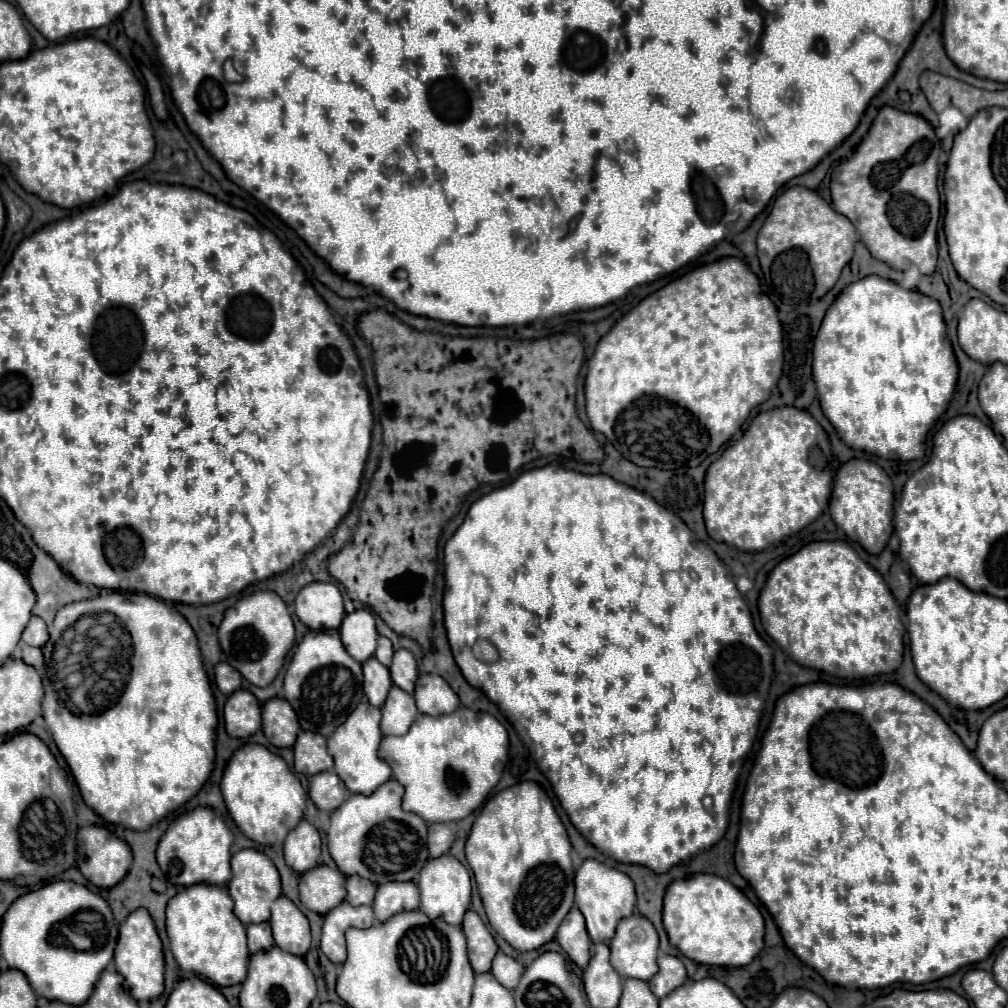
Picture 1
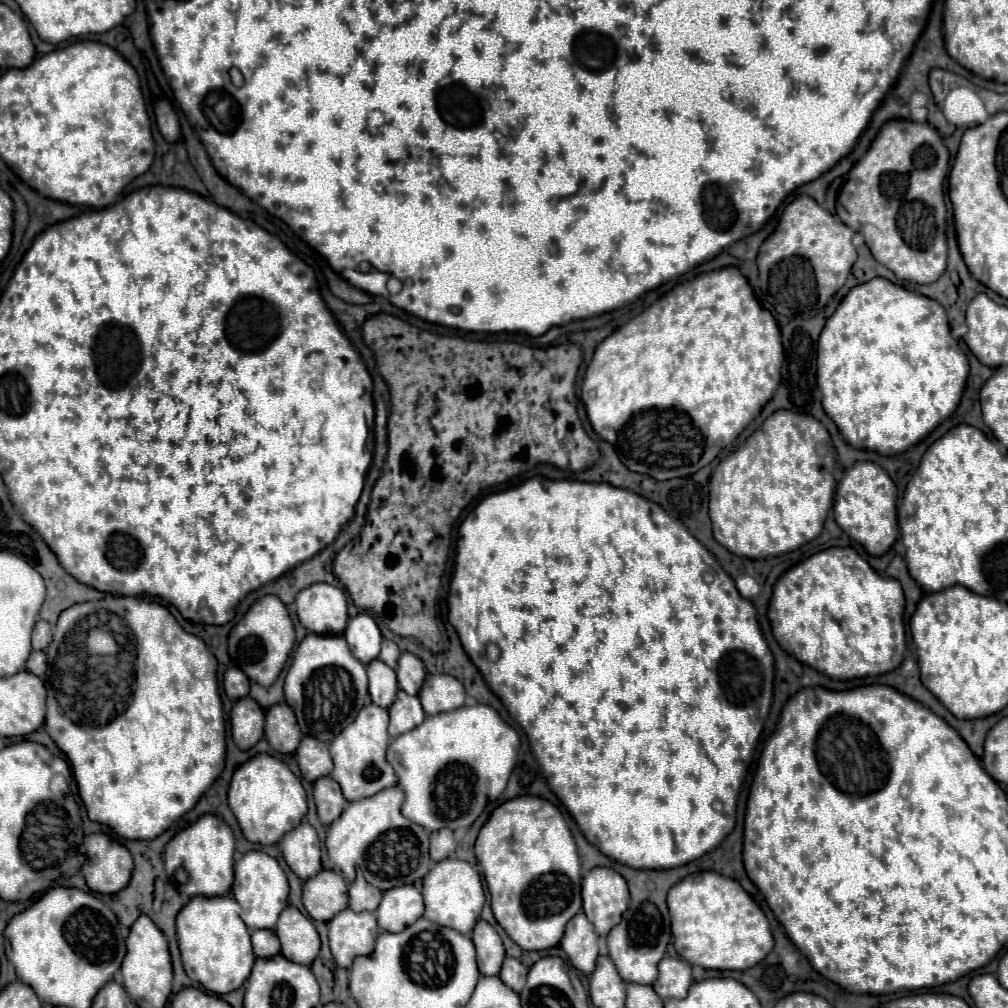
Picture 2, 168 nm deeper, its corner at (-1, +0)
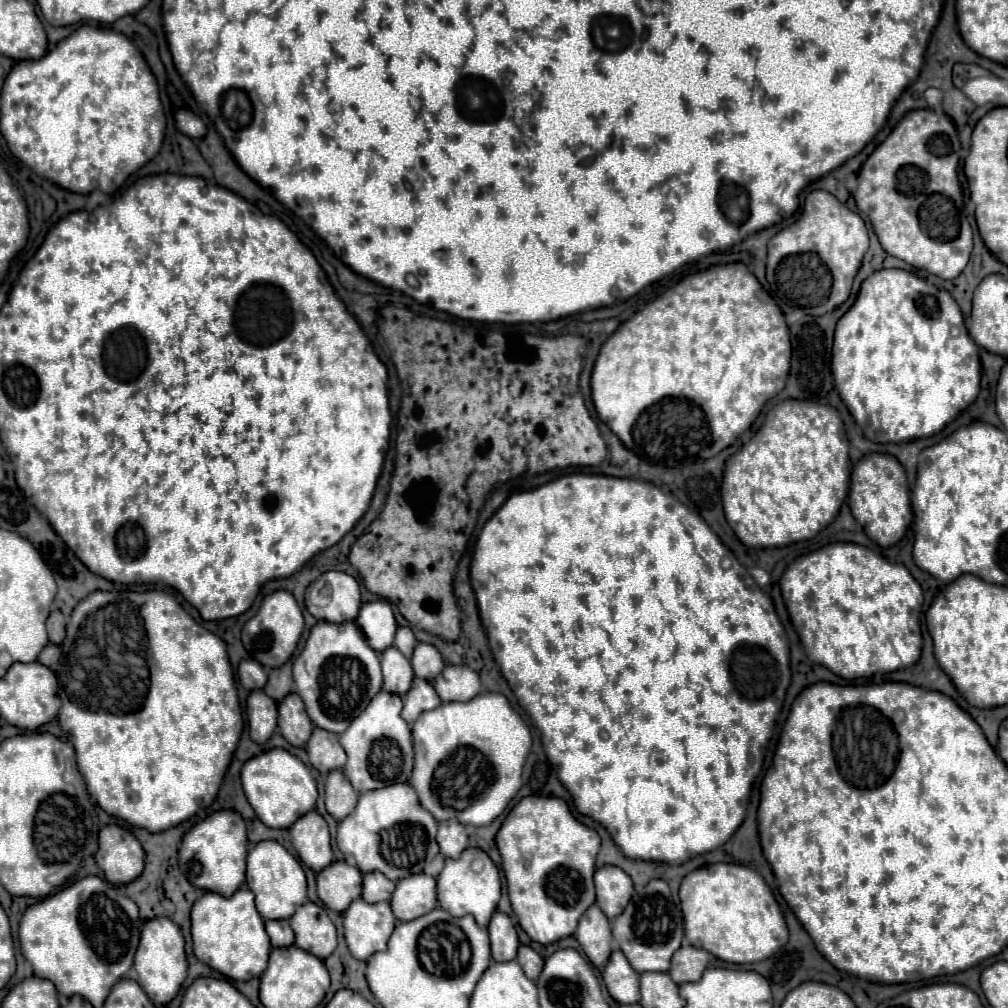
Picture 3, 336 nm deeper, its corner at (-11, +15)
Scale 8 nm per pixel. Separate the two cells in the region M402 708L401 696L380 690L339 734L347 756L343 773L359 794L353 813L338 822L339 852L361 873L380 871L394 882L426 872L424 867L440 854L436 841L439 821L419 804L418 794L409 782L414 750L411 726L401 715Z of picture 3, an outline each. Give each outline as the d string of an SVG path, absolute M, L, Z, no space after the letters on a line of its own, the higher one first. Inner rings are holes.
M380 690L370 704L355 717L350 726L339 734L339 742L346 750L343 773L358 794L381 789L394 783L407 783L412 774L414 750L411 726L404 721L401 711L403 699L398 694Z
M410 782L394 783L381 789L372 789L359 794L359 799L353 813L338 822L336 843L343 859L360 869L363 874L380 871L394 882L409 875L427 871L426 865L432 863L434 857L438 859L439 845L436 841L439 821L431 813L427 813L418 802L418 794Z

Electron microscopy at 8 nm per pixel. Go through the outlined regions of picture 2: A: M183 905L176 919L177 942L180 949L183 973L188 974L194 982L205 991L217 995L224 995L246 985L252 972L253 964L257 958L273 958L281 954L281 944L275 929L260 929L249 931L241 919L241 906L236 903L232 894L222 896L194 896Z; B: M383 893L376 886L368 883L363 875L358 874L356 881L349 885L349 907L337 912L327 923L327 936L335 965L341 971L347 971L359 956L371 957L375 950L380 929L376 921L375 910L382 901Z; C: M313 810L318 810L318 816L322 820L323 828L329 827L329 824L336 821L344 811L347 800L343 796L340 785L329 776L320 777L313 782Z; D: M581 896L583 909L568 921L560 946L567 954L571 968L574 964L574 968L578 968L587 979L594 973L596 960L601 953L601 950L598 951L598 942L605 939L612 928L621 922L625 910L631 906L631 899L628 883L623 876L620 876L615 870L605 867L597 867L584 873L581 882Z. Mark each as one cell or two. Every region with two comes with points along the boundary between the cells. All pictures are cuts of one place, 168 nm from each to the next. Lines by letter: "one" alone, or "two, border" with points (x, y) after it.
A: two, border (250, 932), (250, 945), (257, 957)
B: two, border (348, 907), (353, 911), (367, 910), (374, 912)
C: one
D: two, border (582, 909), (592, 924), (593, 930), (601, 938)

